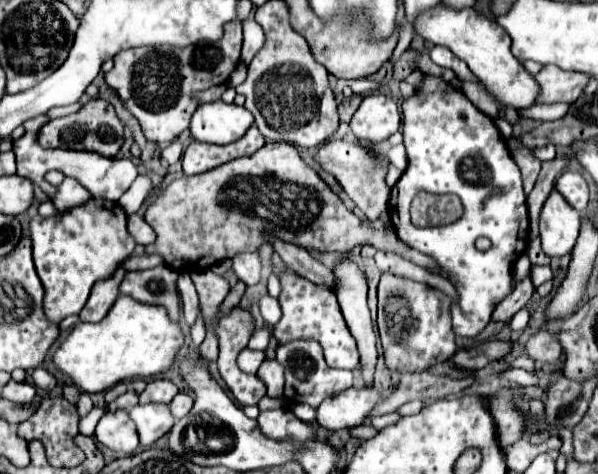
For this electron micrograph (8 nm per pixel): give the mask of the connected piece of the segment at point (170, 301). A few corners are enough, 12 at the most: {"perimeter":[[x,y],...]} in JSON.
{"perimeter":[[127,272],[119,292],[161,304],[179,320],[177,272]]}

